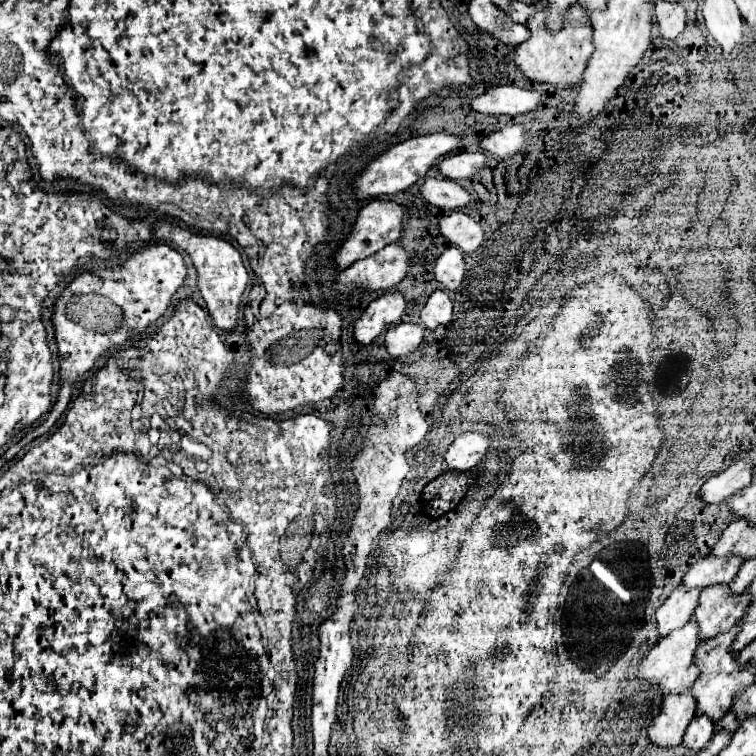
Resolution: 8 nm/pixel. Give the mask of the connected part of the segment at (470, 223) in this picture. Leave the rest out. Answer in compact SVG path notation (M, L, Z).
M453 211L439 219L439 233L463 253L471 253L483 245L481 223L461 211Z

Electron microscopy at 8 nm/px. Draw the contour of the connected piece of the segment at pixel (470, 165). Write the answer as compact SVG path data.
M461 151L461 153L455 153L455 155L449 155L445 157L437 169L443 177L447 179L465 179L473 173L477 173L483 165L485 165L487 157L483 153L469 153L469 151Z

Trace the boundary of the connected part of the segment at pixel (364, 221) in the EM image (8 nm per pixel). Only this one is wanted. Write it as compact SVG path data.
M375 199L367 205L361 207L357 221L353 223L347 239L341 243L341 247L333 253L333 265L335 269L343 271L349 265L353 265L359 259L365 259L373 253L377 253L379 249L383 249L389 243L395 243L401 237L401 229L403 229L403 215L405 215L405 207L395 203L395 201L383 201L383 199Z

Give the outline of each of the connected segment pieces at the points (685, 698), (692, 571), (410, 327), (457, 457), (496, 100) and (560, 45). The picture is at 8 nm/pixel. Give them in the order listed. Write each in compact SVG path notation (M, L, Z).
M689 691L685 695L667 695L661 703L659 715L653 719L653 727L649 727L647 735L653 747L675 747L681 743L681 737L695 717L693 699L689 699Z
M703 557L697 563L689 565L687 573L683 575L681 585L689 591L693 587L705 589L709 585L729 583L737 575L739 567L741 567L739 559L709 559L709 557Z
M399 323L385 335L385 347L391 357L405 357L413 353L423 341L423 327L415 323Z
M479 433L459 435L449 445L449 449L443 457L447 463L447 469L457 471L457 473L465 473L465 471L473 469L477 463L483 461L489 445L491 445L491 441L485 435L479 435Z
M513 85L491 87L471 101L471 109L483 115L521 115L541 103L541 93Z
M579 3L573 5L567 13L563 29L555 35L545 27L543 13L535 13L533 19L527 21L527 29L529 29L529 39L515 49L515 65L523 73L523 77L537 83L549 83L555 89L579 85L587 61L593 53L593 29L589 25L587 11Z

